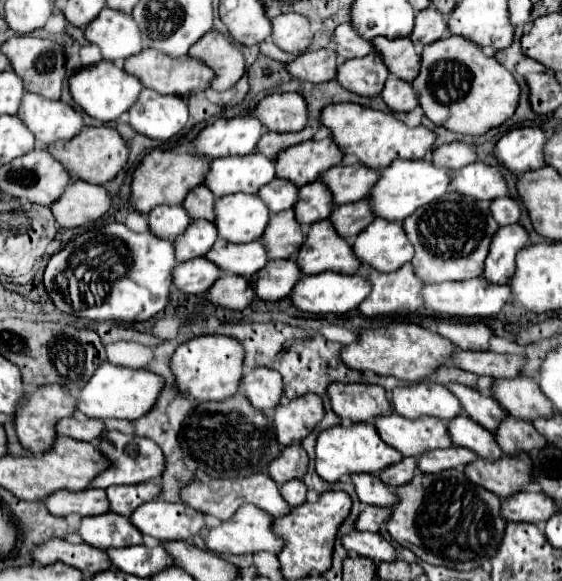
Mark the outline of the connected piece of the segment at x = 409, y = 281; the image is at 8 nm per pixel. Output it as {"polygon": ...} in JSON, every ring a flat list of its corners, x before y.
{"polygon":[[411,263,401,265,393,273,381,273,377,269,361,269,365,279,369,279,371,293,357,307,365,317,379,315,401,315,413,313,421,307,421,287,423,281,413,273]]}

